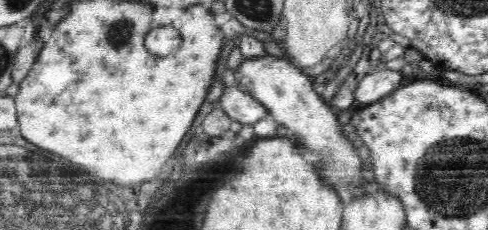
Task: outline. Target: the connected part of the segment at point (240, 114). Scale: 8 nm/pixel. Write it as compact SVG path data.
M236 87L227 88L219 100L220 106L232 120L237 120L246 125L253 125L258 120L272 117L269 109L251 94L241 91Z

